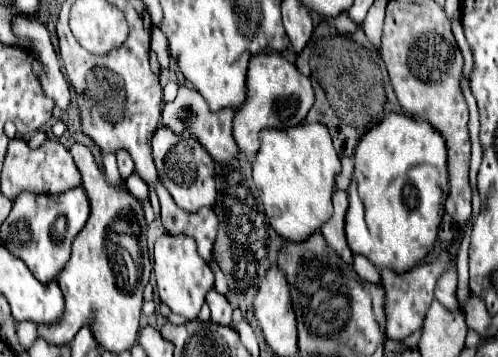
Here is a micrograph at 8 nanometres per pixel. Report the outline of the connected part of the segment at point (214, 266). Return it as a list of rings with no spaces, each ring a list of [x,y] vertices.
[[[212,259],[212,261],[208,261],[208,265],[210,265],[212,273],[214,273],[214,287],[216,287],[218,291],[222,291],[222,295],[226,295],[226,293],[228,293],[228,289],[226,289],[226,277],[224,277],[218,261]]]

